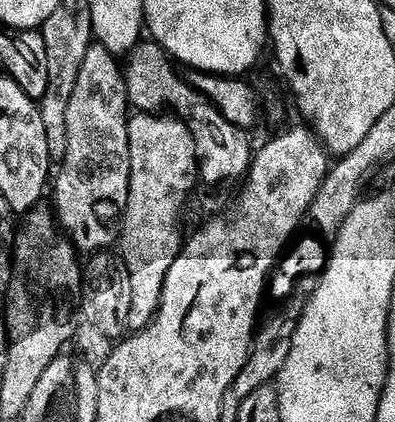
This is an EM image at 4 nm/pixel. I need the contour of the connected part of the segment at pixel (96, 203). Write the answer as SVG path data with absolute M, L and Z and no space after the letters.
M91 44L84 63L80 63L72 99L68 99L66 153L60 158L62 170L57 170L52 181L56 220L70 244L82 255L113 250L120 241L132 171L128 147L130 117L126 109L126 83L119 58L103 45Z

